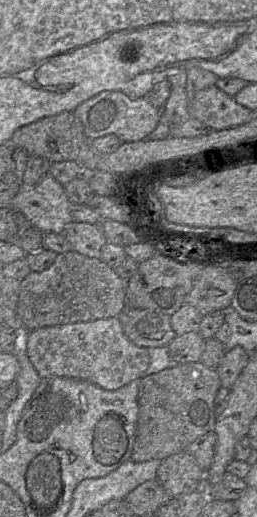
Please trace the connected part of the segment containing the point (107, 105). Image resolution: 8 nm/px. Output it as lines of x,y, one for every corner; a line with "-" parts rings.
102,91
79,104
72,112
89,140
113,134
122,142
140,141
149,137
161,118
161,109
153,106
146,97
133,99
121,91

